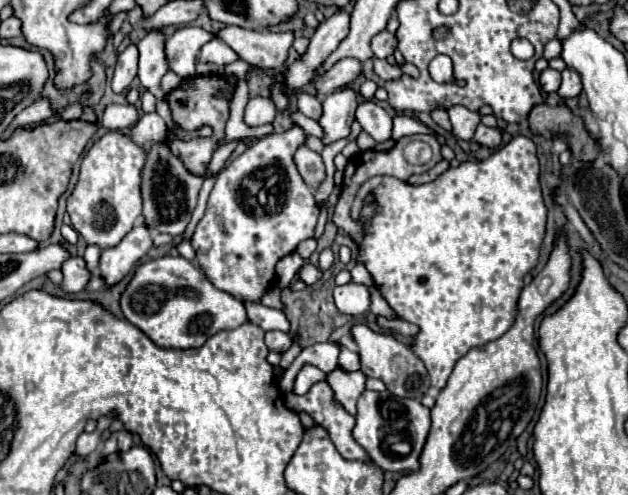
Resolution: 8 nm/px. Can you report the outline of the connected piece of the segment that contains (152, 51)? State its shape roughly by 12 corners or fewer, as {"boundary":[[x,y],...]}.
{"boundary":[[152,30],[138,42],[138,78],[156,96],[168,130],[190,140],[170,112],[160,88],[168,72],[164,36]]}

